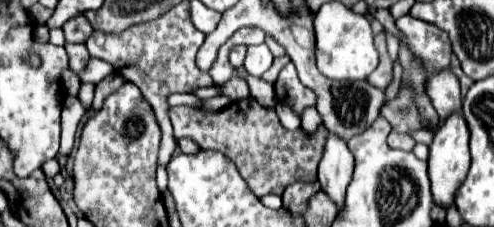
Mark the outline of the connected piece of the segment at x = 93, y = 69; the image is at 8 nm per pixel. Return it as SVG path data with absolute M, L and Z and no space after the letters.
M92 58L92 60L86 64L86 68L84 68L78 76L80 76L80 82L98 84L98 82L100 82L100 80L104 80L106 76L110 76L112 72L114 72L114 70L112 70L106 62Z

